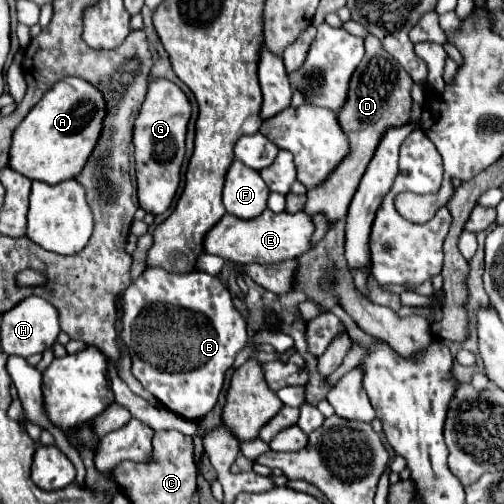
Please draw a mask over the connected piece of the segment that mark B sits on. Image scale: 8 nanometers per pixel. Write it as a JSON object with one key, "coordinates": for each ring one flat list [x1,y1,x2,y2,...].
{"coordinates":[[147,267,121,297,121,341,131,357,131,373,139,383,151,391,169,411,183,419,197,421,205,417,217,403,223,389,225,371,233,365,235,355,247,345,247,321,233,305,233,295,213,275,191,271,185,275,163,271,161,267]]}

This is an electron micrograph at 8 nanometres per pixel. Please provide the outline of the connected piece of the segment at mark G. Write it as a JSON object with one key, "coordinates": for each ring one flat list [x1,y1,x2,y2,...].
{"coordinates":[[153,79,141,115,135,121,133,145,135,145,135,165,137,165,137,195,139,205,147,213,165,213,179,189,181,163,185,157,185,135,191,119,191,103,187,95,169,79]]}

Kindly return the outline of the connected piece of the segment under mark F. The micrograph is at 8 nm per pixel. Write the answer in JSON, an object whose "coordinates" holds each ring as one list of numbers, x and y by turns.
{"coordinates":[[233,161,223,189,223,205,227,213,241,219,253,219,265,211,267,197,269,189,259,171,247,167,241,161]]}

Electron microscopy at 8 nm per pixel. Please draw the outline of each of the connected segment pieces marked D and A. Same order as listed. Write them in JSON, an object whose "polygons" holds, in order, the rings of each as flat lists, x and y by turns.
{"polygons":[[[373,35,367,37,365,39,365,57,349,81,345,105,337,111,337,121,349,139,349,153,327,175,327,179,323,183,319,183,317,187,311,187,307,191,307,201,305,201,303,211,309,217,323,213,329,221,329,227,333,227,335,221,339,221,347,215,347,207,349,207,349,203,357,191,357,185,359,185,379,141,383,139,385,131,391,127,403,127,409,123,409,117,411,117,409,111,413,105,411,87,413,87,413,79,409,79,409,73,399,65,399,61,383,49,383,45,377,37,373,37]],[[65,77,29,111,13,133,9,165,29,179,61,183,75,179,89,161,103,129,105,99,97,87,79,77]]]}

